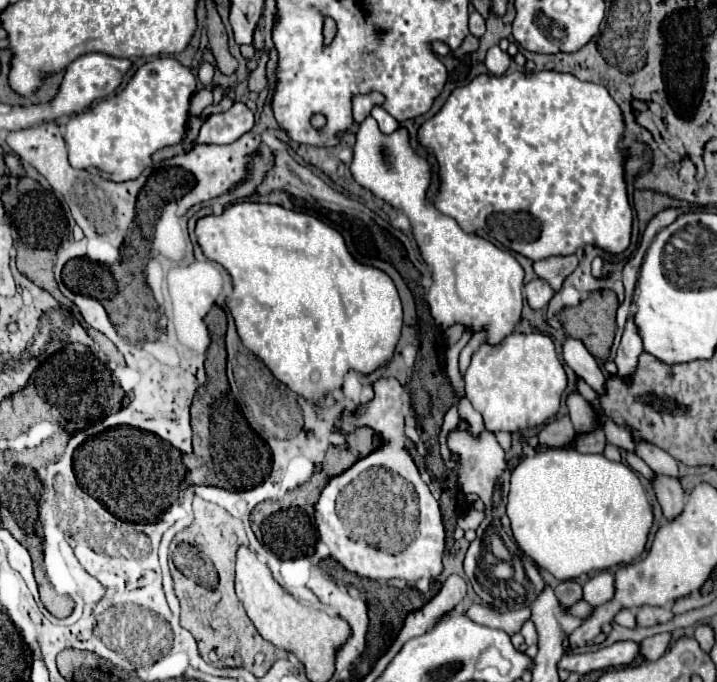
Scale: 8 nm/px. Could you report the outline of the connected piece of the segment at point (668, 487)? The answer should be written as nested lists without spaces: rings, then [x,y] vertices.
[[[657,475],[653,481],[653,489],[657,493],[657,501],[659,501],[667,521],[677,519],[685,507],[685,493],[681,489],[679,479]]]

